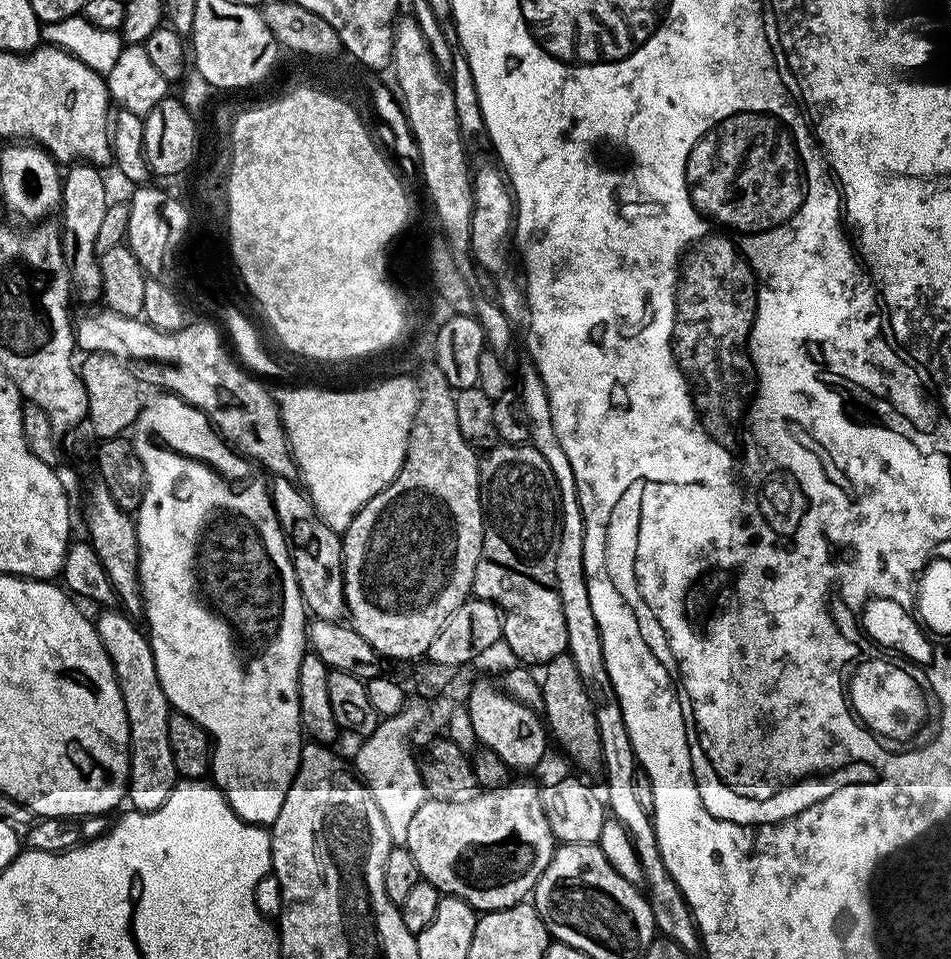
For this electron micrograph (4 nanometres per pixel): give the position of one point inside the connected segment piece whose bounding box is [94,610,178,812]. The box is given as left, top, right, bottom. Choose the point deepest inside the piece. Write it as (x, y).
(152, 776)

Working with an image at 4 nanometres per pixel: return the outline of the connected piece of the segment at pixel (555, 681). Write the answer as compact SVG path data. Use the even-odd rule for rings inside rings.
M559 656L543 665L542 672L542 720L551 739L560 743L560 748L584 772L592 772L602 764L602 742L598 734L598 722L590 698L586 698L586 686L578 678L574 662L567 656Z

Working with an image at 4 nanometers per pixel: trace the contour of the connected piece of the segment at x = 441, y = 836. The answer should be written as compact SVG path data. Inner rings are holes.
M524 780L514 783L507 782L500 788L477 791L466 802L426 798L414 813L410 830L406 830L406 846L418 865L421 877L441 894L466 901L480 914L525 903L535 893L536 884L542 878L546 866L550 866L550 858L558 847L550 830L550 822L546 822L546 813L542 811L540 788Z

